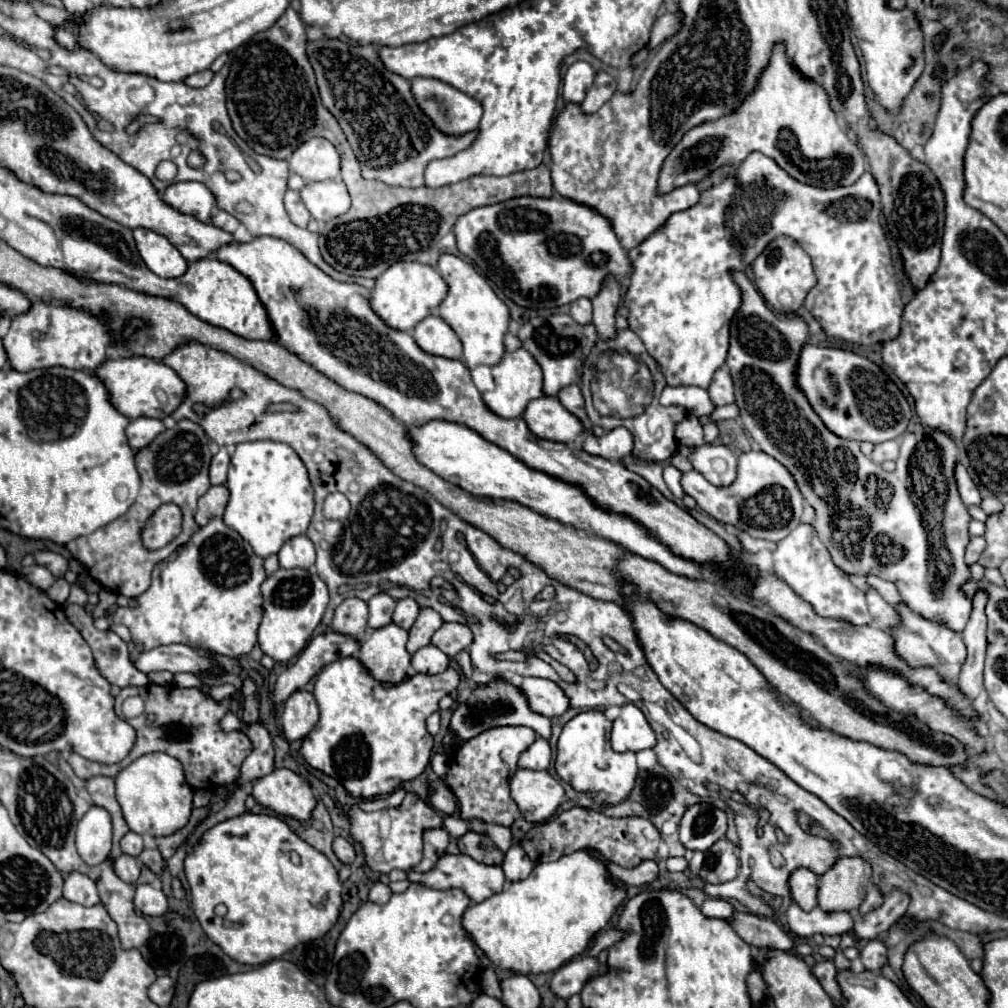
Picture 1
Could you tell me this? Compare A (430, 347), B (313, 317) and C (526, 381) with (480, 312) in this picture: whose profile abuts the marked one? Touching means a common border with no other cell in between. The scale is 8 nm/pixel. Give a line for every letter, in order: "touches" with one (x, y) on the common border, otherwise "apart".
A: touches (454, 332)
B: touches (465, 364)
C: touches (498, 361)

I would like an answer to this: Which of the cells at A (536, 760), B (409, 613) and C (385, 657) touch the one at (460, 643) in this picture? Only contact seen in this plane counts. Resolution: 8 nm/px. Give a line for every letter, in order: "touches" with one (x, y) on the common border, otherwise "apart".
A: apart
B: apart
C: apart

